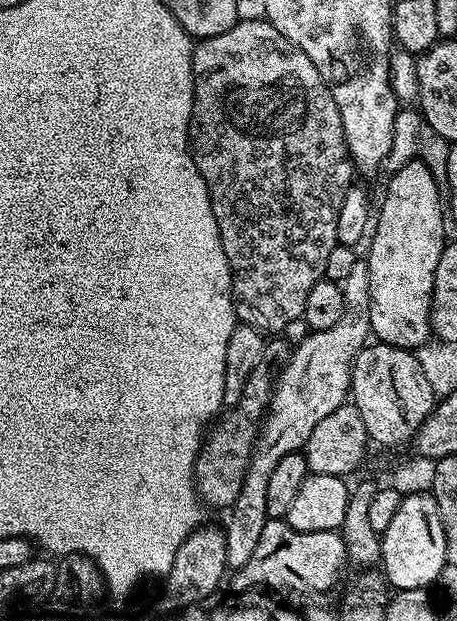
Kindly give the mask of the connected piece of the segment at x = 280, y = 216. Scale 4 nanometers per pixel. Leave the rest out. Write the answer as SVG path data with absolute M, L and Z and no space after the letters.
M265 19L239 21L227 33L219 37L202 39L193 49L193 112L189 122L189 151L195 161L195 169L207 185L211 197L211 209L219 225L219 237L223 241L223 253L227 253L229 270L233 272L233 308L242 324L254 327L262 333L281 333L289 322L302 318L307 305L307 293L325 274L327 256L331 249L339 246L336 237L339 211L349 187L355 183L353 159L347 149L343 133L343 117L339 117L339 105L331 97L331 89L319 77L319 69L311 62L311 57L303 53L279 29L275 29Z

